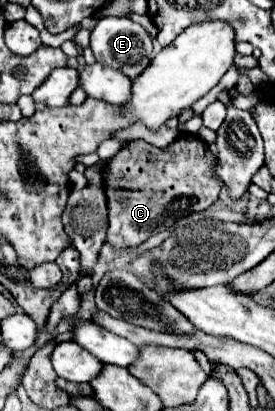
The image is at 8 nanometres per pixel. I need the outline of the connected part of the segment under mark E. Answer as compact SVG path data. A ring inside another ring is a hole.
M105 17L105 19L99 19L97 27L91 33L91 49L93 49L99 63L121 69L127 77L135 79L149 65L153 45L151 45L151 37L145 33L145 29L139 23L135 23L131 19Z

